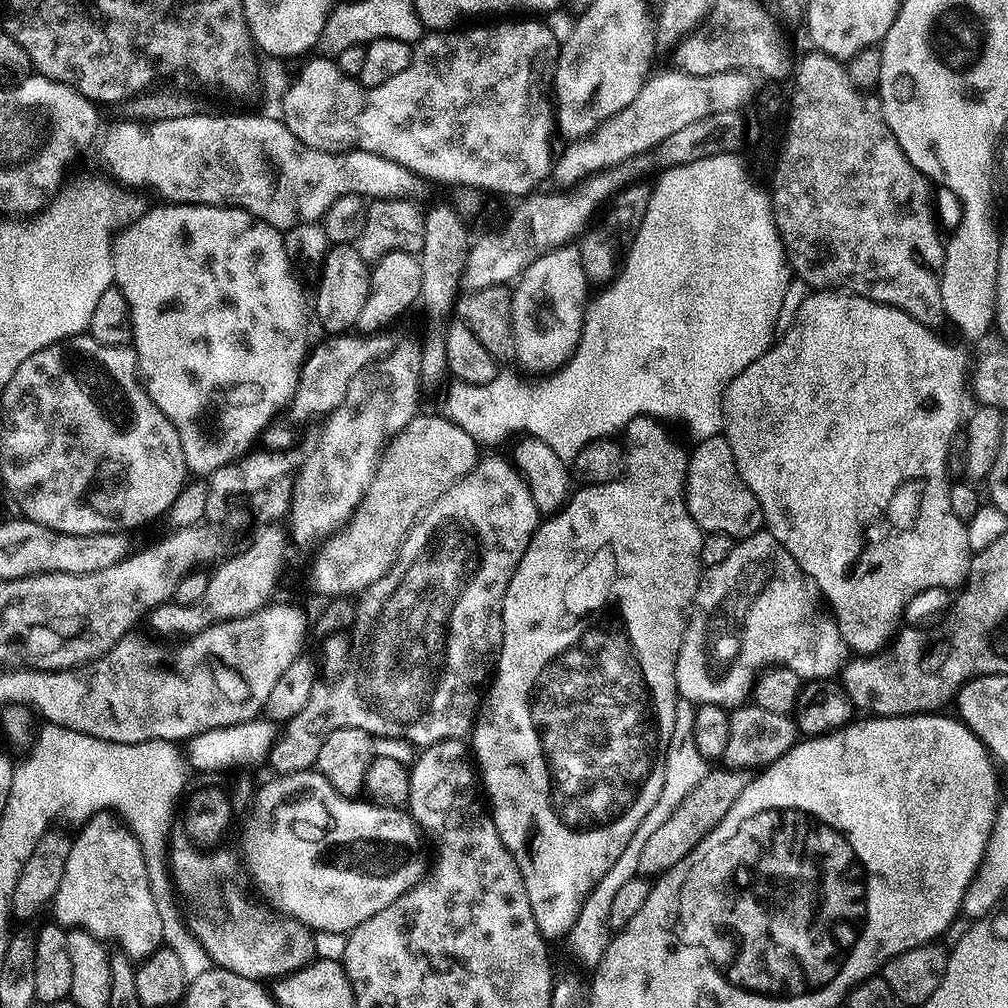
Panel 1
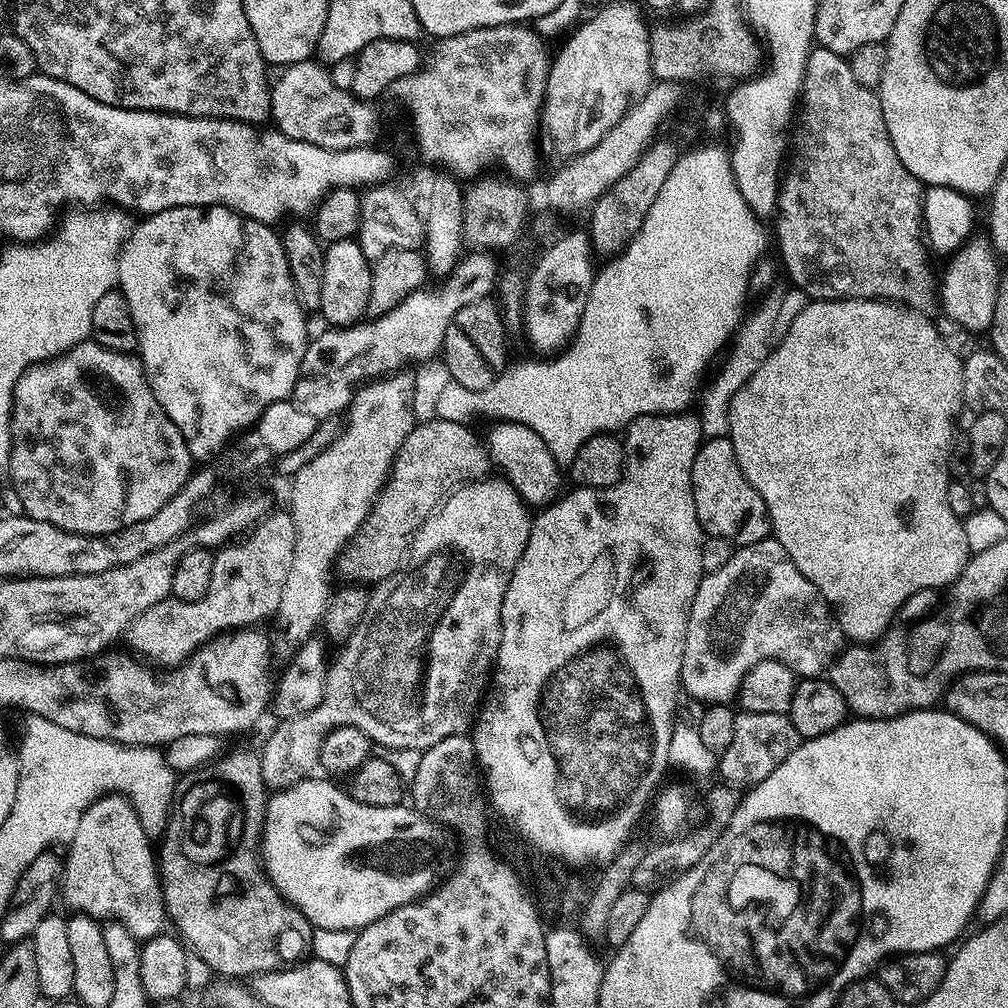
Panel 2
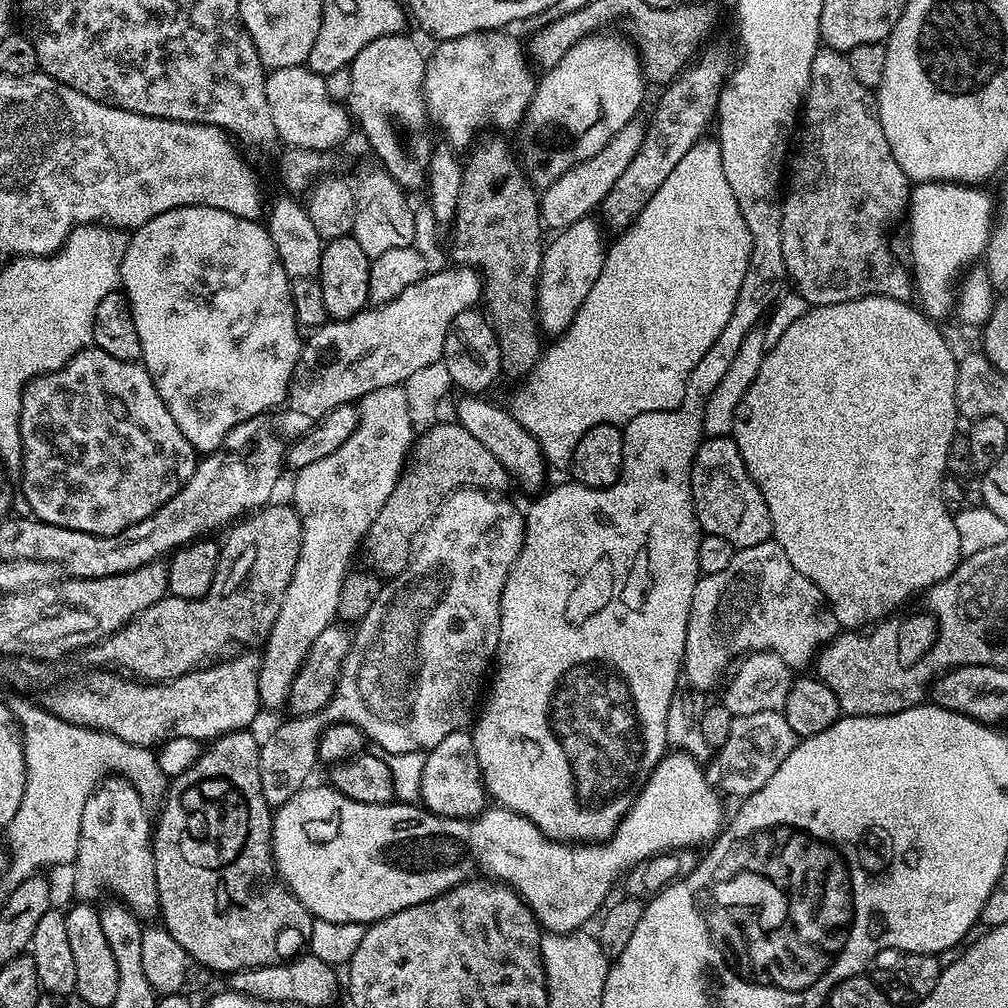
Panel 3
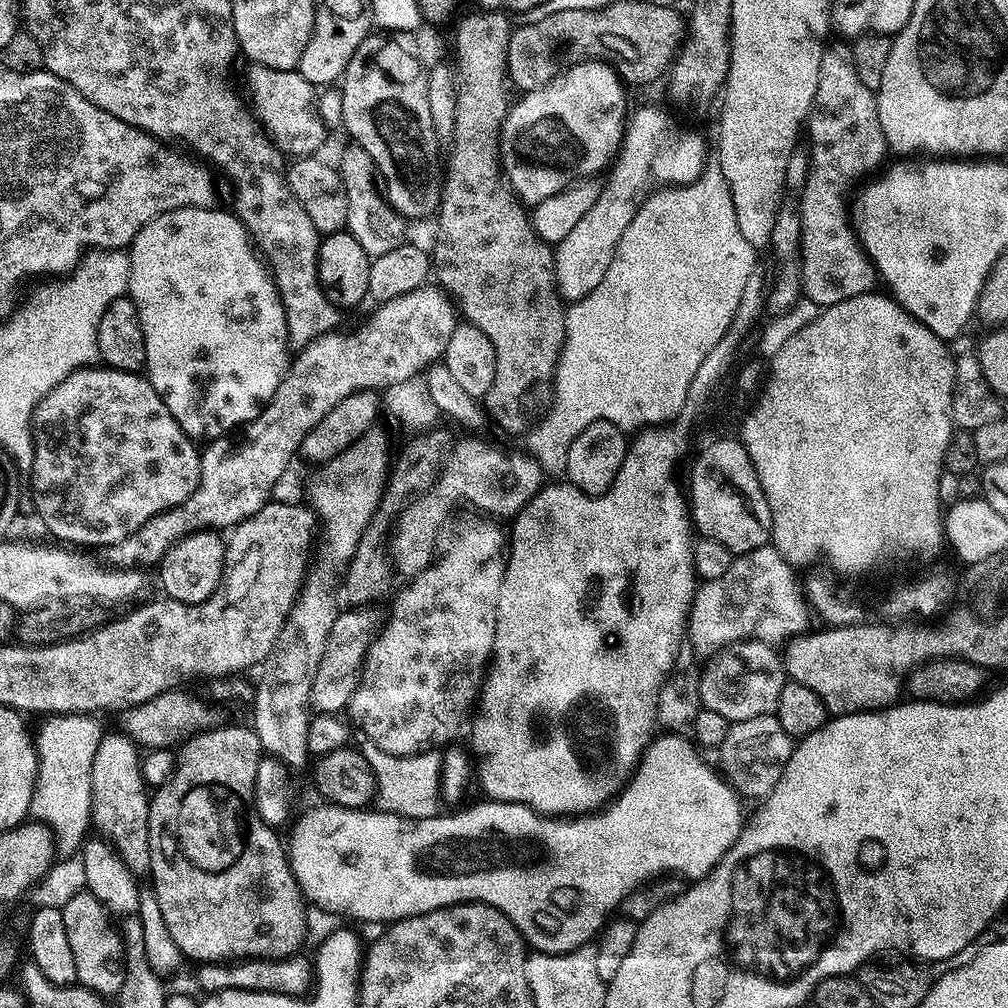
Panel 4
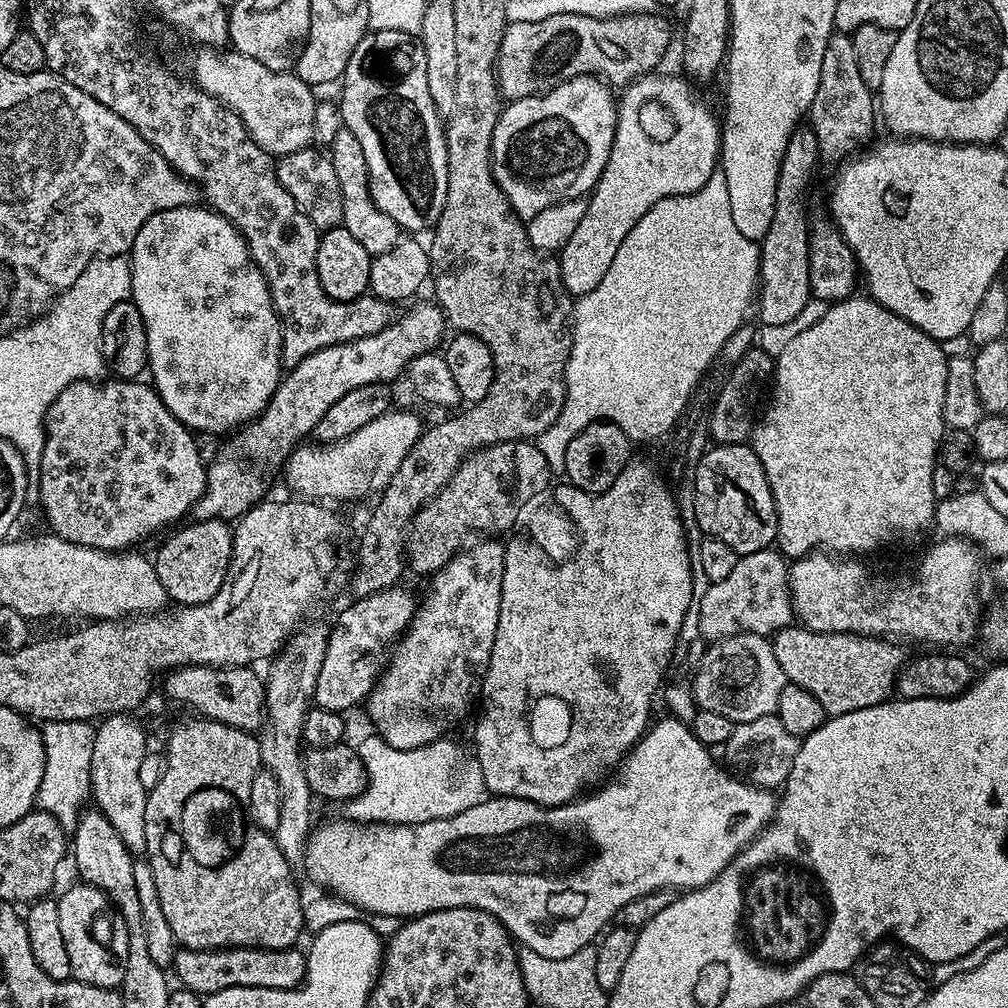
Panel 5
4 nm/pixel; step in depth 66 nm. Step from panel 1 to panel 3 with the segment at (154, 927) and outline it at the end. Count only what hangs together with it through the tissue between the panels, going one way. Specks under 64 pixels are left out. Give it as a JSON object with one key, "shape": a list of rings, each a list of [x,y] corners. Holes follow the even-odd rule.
{"shape":[[[108,778],[97,787],[92,797],[86,802],[82,810],[82,826],[80,827],[80,841],[74,861],[75,895],[84,902],[96,902],[103,892],[113,892],[115,899],[124,907],[129,908],[137,918],[144,916],[155,917],[160,911],[158,898],[158,878],[156,877],[156,863],[152,853],[153,825],[148,824],[149,809],[142,802],[142,798],[134,790],[134,786],[123,778]]]}

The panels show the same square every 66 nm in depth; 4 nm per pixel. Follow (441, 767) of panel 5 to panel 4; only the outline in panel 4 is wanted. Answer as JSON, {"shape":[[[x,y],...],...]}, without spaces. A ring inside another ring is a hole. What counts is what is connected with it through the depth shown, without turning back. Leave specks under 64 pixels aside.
{"shape":[[[365,739],[363,743],[364,756],[376,775],[379,803],[384,803],[381,805],[386,806],[387,811],[417,818],[437,815],[442,759],[439,751],[418,752],[415,756],[395,756],[386,754],[386,750],[382,750],[373,740]]]}

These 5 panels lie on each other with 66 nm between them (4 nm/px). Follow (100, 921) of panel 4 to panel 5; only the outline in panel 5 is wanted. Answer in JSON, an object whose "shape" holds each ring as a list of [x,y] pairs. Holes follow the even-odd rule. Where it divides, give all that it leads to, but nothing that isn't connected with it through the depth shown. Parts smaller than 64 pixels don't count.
{"shape":[[[77,882],[59,895],[56,905],[62,938],[66,941],[66,952],[70,954],[72,979],[99,988],[119,989],[126,974],[128,931],[126,922],[112,905],[112,899],[92,884]]]}

